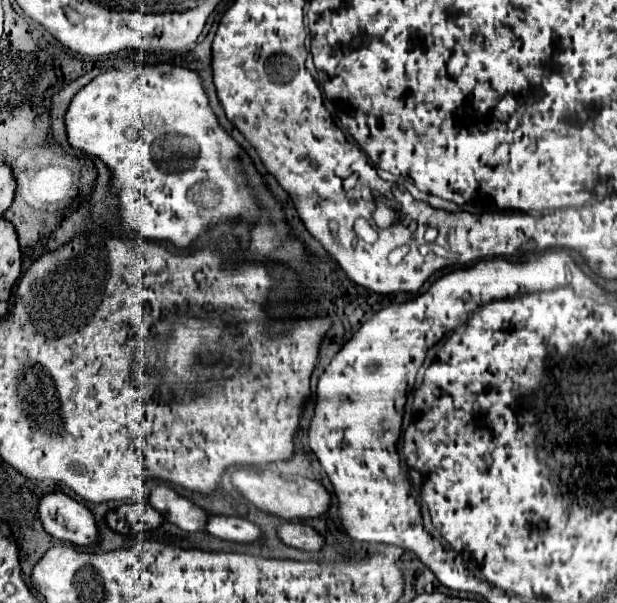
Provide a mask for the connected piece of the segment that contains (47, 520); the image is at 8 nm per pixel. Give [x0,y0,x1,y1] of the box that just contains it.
[38,492,98,546]

